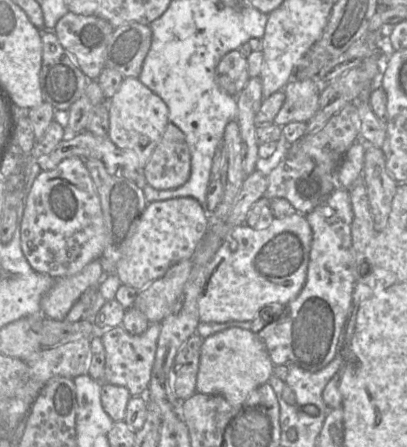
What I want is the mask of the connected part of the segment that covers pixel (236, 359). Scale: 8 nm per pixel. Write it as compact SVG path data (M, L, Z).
M231 327L203 340L196 392L221 395L232 406L240 406L253 390L268 383L273 370L274 364L259 336L251 330Z

